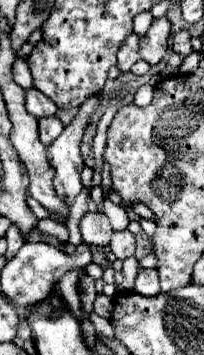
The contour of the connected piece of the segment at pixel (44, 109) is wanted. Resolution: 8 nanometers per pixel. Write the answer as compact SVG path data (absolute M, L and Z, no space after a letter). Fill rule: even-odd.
M30 88L26 90L26 110L36 118L46 118L46 116L54 116L58 108L52 100L42 96L42 92L38 92L36 88Z

